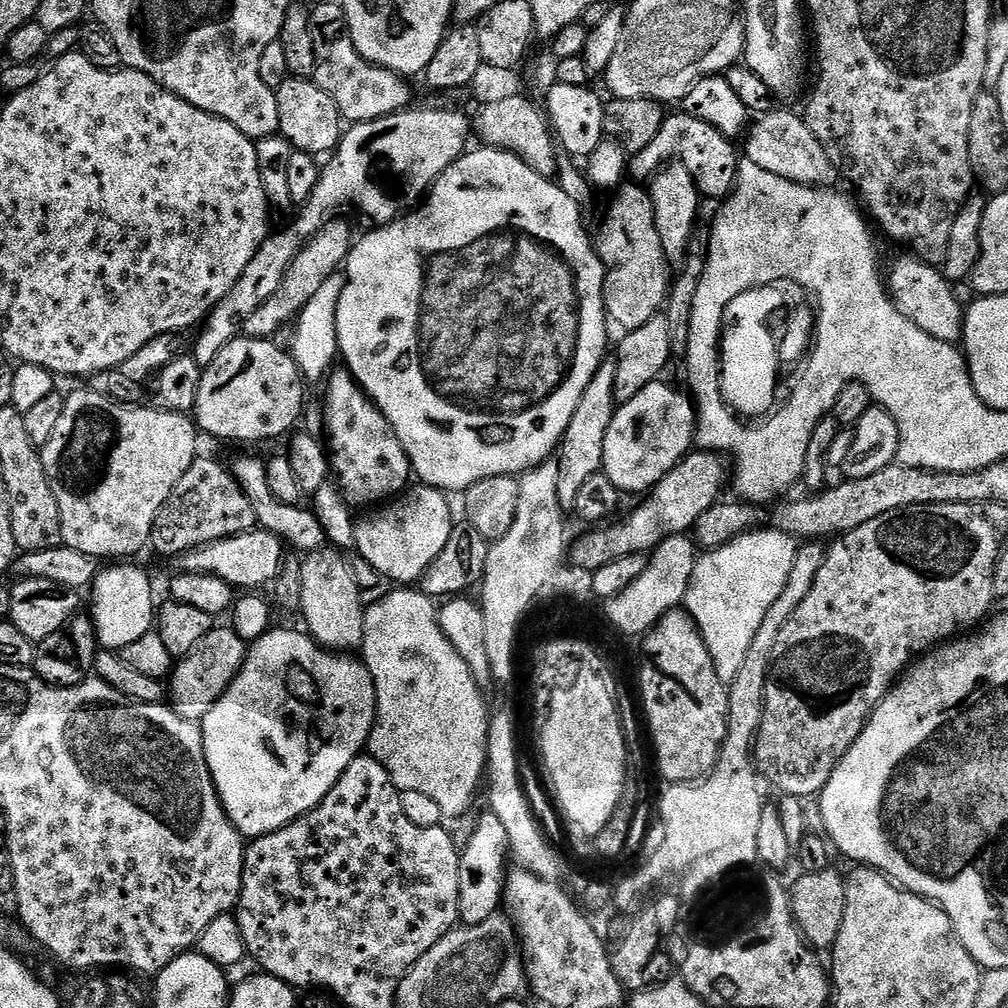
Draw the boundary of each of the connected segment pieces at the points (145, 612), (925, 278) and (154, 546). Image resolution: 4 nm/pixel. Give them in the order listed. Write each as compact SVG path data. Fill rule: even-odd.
M120 562L117 568L97 571L90 585L92 592L92 624L96 627L96 639L104 650L119 650L130 646L142 634L153 631L154 604L152 608L152 580L132 562Z
M903 254L892 264L892 269L886 272L886 287L891 300L896 303L896 309L918 330L926 330L930 338L938 338L947 344L956 344L964 334L965 305L956 301L953 285L944 277L943 271L937 265L927 264L914 255Z
M197 458L190 470L182 474L182 482L174 486L170 498L157 514L150 548L160 556L179 558L203 544L213 544L215 540L251 532L256 527L254 506L250 506L250 498L246 498L231 471L216 460Z

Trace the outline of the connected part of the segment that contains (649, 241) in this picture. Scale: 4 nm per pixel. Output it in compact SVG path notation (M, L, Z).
M628 182L615 193L616 201L609 206L608 217L600 228L600 240L598 236L598 251L604 263L604 310L609 321L624 332L638 330L638 326L646 326L650 318L661 315L670 291L670 265L664 257L662 238L658 238L656 211L651 195L640 188L643 187L639 183Z

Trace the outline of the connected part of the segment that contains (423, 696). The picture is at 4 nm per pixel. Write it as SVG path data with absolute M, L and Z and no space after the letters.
M412 586L395 590L385 591L381 600L364 609L362 659L376 687L376 721L366 752L386 766L401 792L418 790L441 807L446 818L460 816L471 806L476 791L481 791L486 776L490 708L484 705L481 685L470 674L470 666L462 662L462 654L442 634L433 597Z

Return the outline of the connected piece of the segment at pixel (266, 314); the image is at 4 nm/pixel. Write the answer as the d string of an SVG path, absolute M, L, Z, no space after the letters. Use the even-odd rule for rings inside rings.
M344 218L329 220L322 226L322 230L318 230L318 234L314 234L314 238L310 238L310 242L298 254L298 258L294 258L290 270L286 270L286 278L282 278L282 286L278 286L274 298L270 298L270 302L254 310L254 314L250 314L250 318L244 323L242 332L245 337L272 340L275 332L282 331L284 327L287 329L295 321L306 302L310 302L310 298L314 298L314 294L325 284L326 278L345 267L354 247L354 235L352 236L351 226L340 219Z

